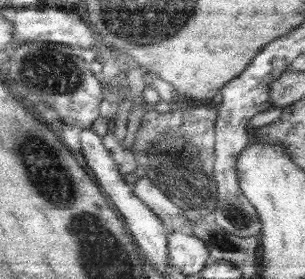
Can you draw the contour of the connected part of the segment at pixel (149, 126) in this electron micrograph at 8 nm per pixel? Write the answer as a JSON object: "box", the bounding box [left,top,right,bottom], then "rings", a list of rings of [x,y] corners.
{"box":[128,101,217,217],"rings":[[[145,101],[137,102],[130,109],[128,114],[134,110],[142,108],[145,113],[141,115],[140,126],[136,130],[136,138],[134,138],[133,148],[139,166],[146,170],[146,176],[152,180],[152,184],[156,184],[162,192],[166,192],[167,198],[170,198],[176,205],[182,208],[190,208],[200,213],[201,217],[205,217],[210,213],[214,213],[217,206],[216,198],[216,182],[213,178],[213,165],[215,162],[215,120],[217,111],[213,106],[190,106],[188,109],[181,111],[178,108],[175,112],[159,113],[154,105],[147,104]]]}

